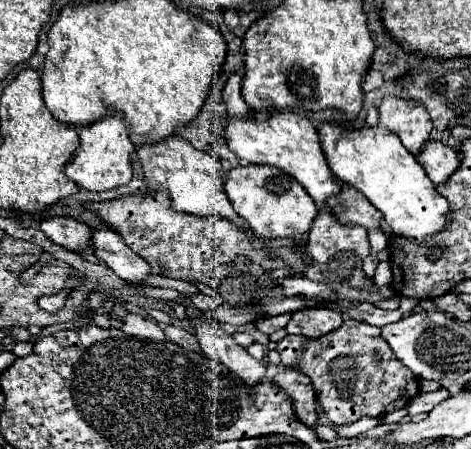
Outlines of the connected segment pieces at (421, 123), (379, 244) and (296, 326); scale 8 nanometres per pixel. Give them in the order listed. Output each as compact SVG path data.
M386 96L378 106L378 126L386 128L402 140L404 148L418 156L430 140L432 122L424 106L400 96Z
M370 234L370 258L380 262L378 254L384 250L384 246L388 244L388 238L386 234Z
M306 308L292 314L292 320L286 326L286 334L302 334L306 338L320 338L330 330L336 330L344 324L342 314L328 308Z

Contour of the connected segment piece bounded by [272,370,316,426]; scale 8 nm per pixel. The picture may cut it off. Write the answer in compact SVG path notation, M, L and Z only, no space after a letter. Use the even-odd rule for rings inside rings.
M282 370L272 378L272 384L290 396L294 414L300 422L304 422L306 426L316 424L316 394L306 374L298 370Z

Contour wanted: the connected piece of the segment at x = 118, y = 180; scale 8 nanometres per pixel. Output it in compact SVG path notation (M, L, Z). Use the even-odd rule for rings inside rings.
M110 116L104 120L94 122L92 126L86 126L80 130L80 146L70 158L70 162L64 166L64 174L74 180L80 188L90 192L106 192L118 186L124 186L132 178L130 168L130 152L134 150L126 124L122 116Z

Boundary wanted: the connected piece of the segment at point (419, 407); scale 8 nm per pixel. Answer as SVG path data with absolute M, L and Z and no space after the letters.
M440 388L436 392L418 392L410 404L408 404L408 416L416 416L422 412L430 412L436 404L440 404L448 396L446 388Z

